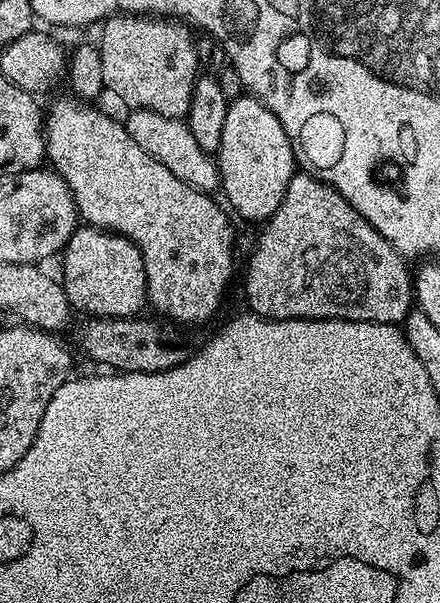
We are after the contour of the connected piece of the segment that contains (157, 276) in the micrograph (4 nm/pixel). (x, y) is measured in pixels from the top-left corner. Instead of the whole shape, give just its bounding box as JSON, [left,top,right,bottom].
[45,98,235,325]

